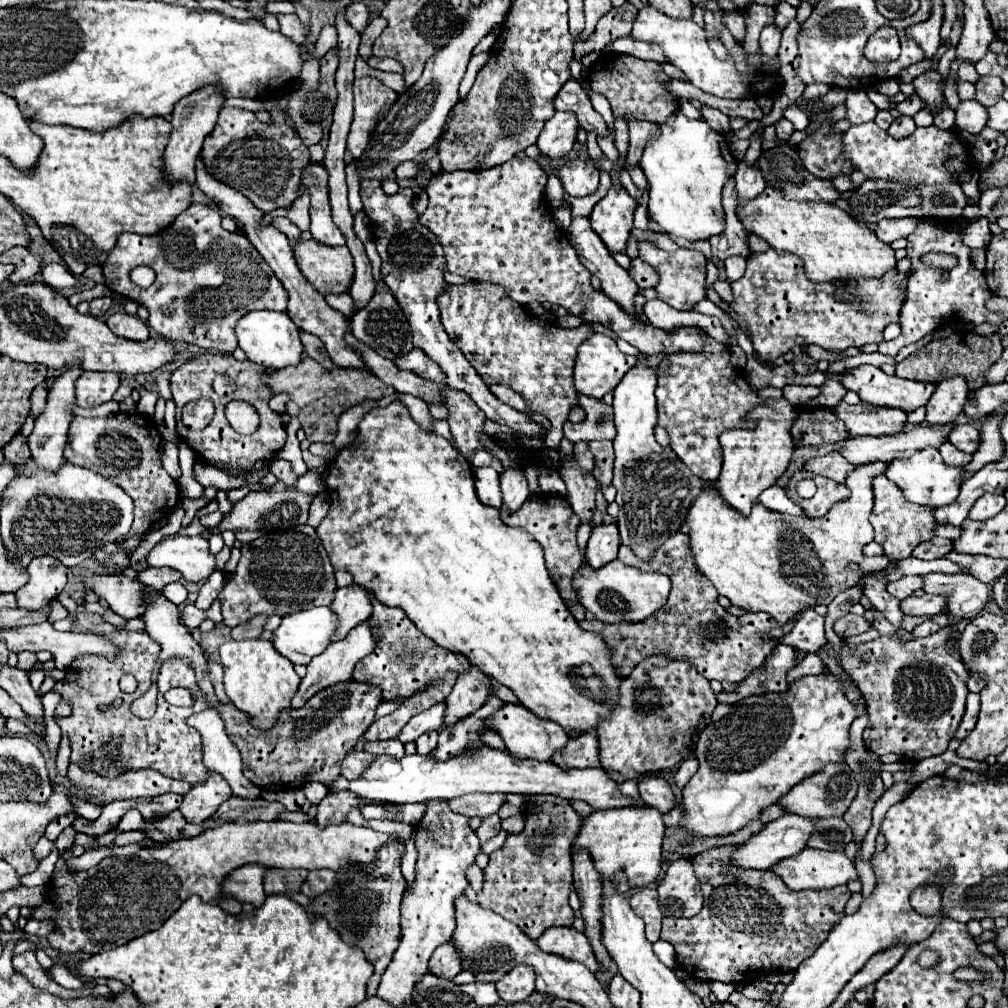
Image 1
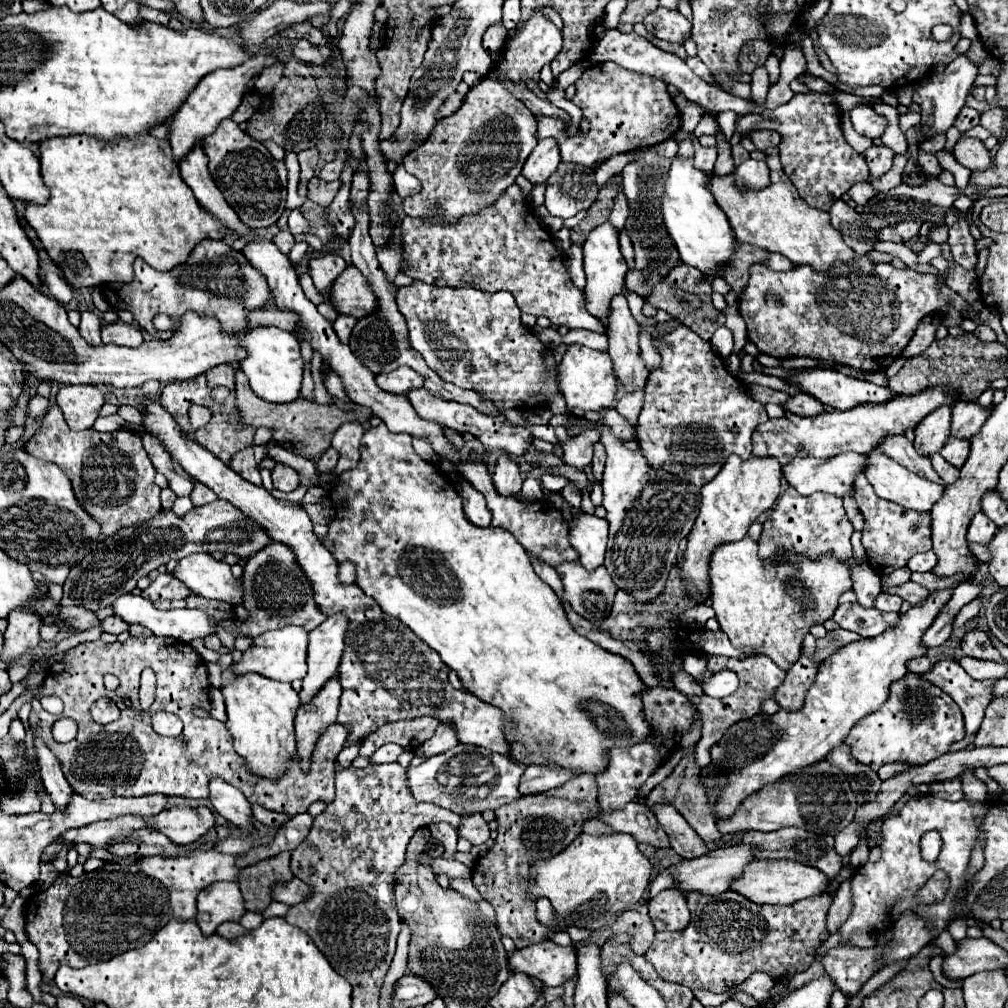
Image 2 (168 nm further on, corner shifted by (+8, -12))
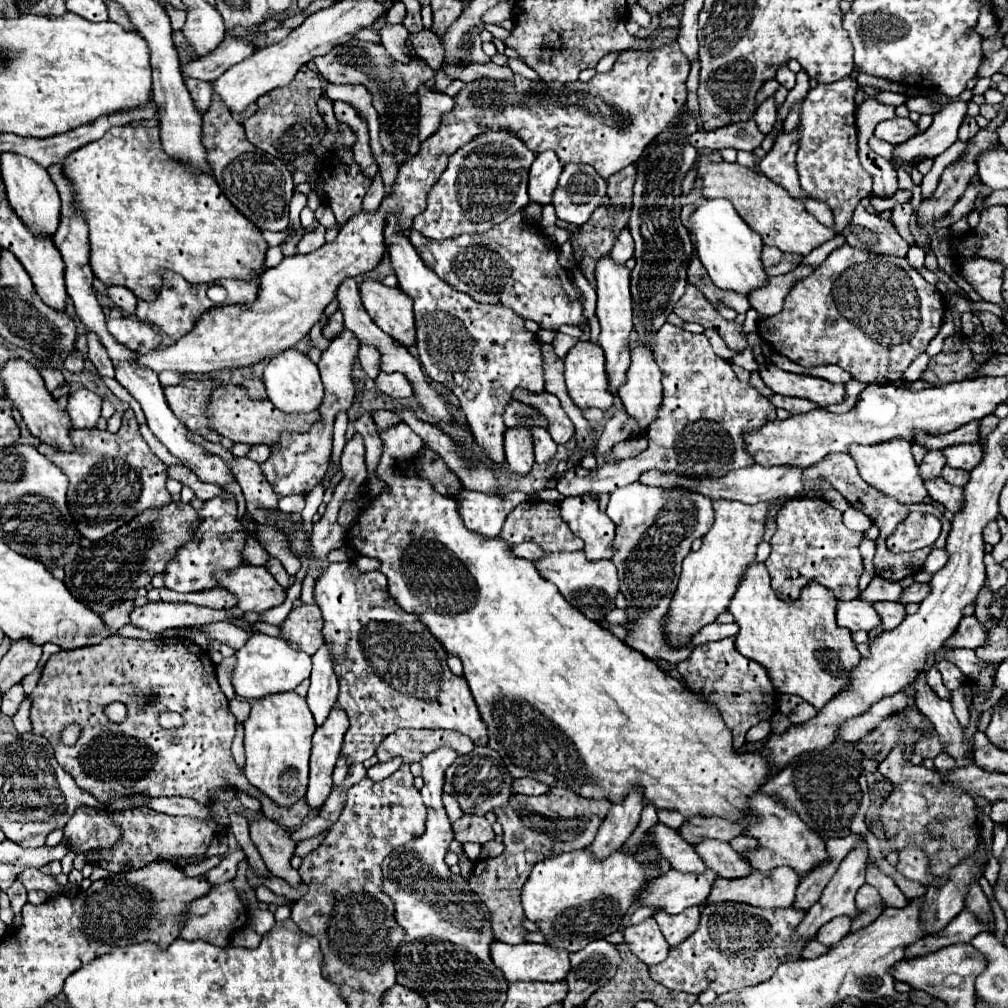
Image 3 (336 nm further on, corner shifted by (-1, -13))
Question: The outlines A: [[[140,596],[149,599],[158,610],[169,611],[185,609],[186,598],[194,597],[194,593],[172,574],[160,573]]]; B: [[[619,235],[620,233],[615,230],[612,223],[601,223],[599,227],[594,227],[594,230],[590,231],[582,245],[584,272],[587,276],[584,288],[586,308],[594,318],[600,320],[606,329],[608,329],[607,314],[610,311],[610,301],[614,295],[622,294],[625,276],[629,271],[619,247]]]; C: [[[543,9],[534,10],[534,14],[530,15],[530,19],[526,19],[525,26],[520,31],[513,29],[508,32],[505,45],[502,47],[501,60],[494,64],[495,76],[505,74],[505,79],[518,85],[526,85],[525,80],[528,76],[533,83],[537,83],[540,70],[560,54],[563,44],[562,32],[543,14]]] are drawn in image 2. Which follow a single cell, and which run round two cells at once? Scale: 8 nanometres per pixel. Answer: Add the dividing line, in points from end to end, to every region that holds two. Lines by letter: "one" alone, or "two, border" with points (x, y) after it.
A: two, border (185, 599), (161, 599), (153, 603)
B: one
C: one

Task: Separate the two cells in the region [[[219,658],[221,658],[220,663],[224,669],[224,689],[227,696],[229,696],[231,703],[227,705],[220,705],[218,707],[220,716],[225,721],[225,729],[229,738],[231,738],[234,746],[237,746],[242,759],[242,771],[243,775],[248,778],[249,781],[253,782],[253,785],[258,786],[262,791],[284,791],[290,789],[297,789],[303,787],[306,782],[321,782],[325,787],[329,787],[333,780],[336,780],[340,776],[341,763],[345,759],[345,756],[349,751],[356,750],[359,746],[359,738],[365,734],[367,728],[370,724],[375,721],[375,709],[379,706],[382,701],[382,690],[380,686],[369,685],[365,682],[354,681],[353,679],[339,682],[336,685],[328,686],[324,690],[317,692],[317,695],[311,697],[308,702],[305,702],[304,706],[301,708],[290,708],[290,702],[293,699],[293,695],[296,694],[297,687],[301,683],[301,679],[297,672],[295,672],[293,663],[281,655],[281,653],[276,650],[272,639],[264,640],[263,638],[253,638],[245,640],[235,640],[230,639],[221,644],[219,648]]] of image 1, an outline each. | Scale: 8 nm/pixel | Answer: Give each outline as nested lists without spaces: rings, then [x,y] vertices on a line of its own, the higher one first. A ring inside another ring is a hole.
[[[230,639],[221,644],[218,654],[224,669],[225,693],[231,703],[246,712],[254,726],[261,729],[273,726],[280,710],[290,709],[290,702],[301,683],[302,678],[295,672],[293,663],[276,650],[272,639]]]
[[[353,679],[339,682],[317,692],[301,708],[280,710],[275,724],[268,729],[254,726],[246,712],[238,710],[233,703],[218,707],[220,716],[225,721],[225,729],[234,746],[237,746],[242,759],[243,775],[262,791],[284,791],[303,787],[306,782],[321,782],[329,787],[340,776],[341,763],[349,751],[356,750],[359,738],[365,734],[370,724],[375,721],[375,709],[382,701],[380,686],[369,685]]]

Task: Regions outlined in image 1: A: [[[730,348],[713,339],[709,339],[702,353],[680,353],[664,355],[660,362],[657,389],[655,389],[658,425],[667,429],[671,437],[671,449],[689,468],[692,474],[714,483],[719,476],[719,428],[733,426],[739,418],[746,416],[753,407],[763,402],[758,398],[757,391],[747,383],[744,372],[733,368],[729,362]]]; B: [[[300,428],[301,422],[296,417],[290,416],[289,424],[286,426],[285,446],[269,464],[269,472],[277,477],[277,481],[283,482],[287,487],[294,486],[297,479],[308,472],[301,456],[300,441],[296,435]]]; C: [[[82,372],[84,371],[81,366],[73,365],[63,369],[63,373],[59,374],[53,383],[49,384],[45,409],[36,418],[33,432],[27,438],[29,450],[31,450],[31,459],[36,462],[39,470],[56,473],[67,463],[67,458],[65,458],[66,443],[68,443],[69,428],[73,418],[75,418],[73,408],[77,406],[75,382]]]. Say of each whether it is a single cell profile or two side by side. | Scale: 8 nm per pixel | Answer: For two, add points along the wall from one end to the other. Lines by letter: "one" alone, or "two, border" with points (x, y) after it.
A: one
B: two, border (276, 457), (284, 458), (291, 465), (297, 478)
C: one

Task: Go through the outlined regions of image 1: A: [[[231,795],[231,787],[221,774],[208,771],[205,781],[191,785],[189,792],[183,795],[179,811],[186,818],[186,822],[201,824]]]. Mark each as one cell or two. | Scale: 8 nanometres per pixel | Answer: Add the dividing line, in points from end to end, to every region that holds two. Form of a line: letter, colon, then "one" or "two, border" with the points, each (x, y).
A: one

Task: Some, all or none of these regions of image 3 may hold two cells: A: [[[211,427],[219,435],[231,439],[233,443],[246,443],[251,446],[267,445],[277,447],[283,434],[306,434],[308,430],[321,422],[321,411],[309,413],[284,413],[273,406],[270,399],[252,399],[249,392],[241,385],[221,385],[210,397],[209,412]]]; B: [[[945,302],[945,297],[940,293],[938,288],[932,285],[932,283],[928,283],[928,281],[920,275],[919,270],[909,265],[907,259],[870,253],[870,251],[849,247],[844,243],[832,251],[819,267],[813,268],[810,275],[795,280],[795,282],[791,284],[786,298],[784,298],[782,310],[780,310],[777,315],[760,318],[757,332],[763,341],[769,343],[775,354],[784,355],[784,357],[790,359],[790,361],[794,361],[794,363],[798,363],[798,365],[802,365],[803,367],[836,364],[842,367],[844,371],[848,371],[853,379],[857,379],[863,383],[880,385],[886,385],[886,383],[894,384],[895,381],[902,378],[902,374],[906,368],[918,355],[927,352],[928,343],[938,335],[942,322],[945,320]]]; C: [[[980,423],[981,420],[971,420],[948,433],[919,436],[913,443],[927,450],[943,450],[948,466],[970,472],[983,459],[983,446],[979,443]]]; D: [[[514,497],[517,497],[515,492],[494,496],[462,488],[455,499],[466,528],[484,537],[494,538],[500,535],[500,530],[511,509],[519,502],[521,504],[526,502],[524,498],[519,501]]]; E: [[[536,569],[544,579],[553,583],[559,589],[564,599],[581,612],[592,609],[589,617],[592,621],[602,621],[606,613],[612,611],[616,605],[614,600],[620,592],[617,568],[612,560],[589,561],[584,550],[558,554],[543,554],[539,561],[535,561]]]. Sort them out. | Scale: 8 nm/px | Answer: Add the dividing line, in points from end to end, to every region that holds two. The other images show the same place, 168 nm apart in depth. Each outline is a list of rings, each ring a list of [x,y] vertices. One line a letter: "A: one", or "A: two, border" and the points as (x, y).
A: one
B: one
C: two, border (978, 443), (963, 442), (957, 445), (946, 446), (942, 449)
D: one
E: one

